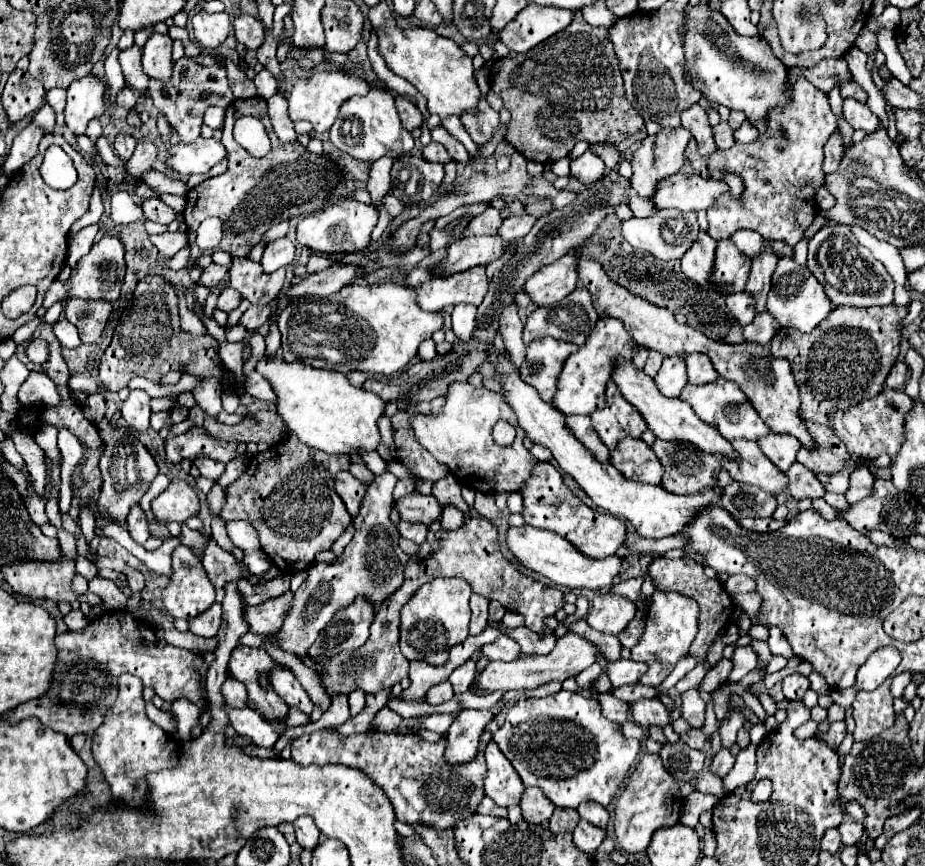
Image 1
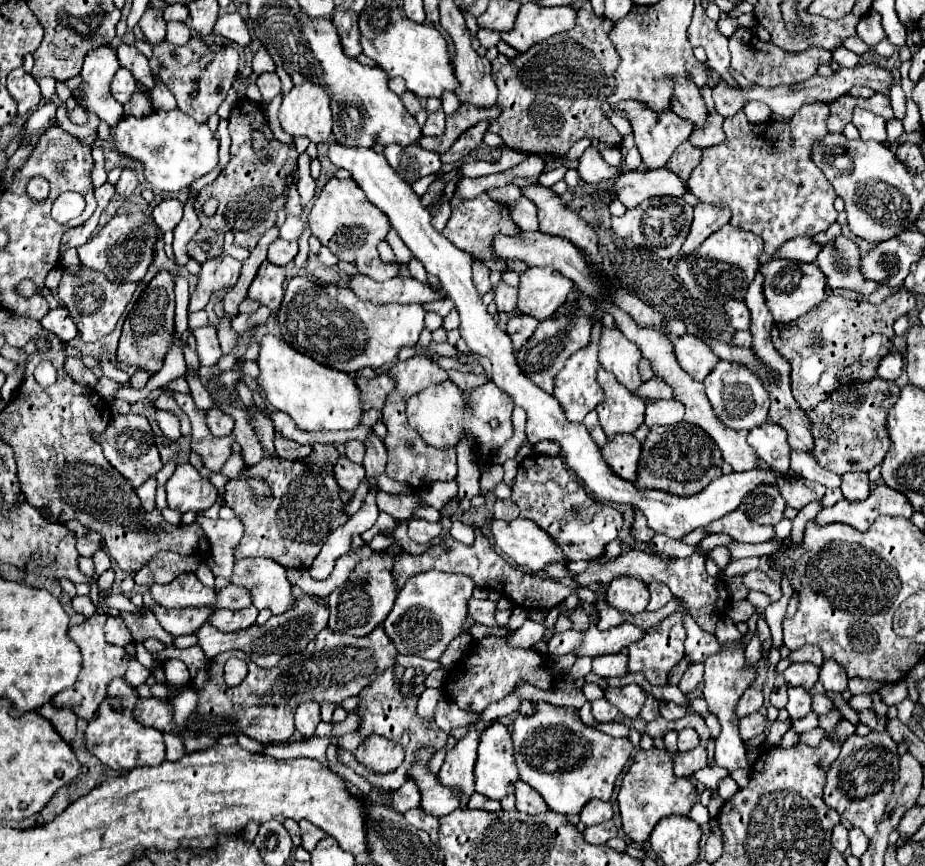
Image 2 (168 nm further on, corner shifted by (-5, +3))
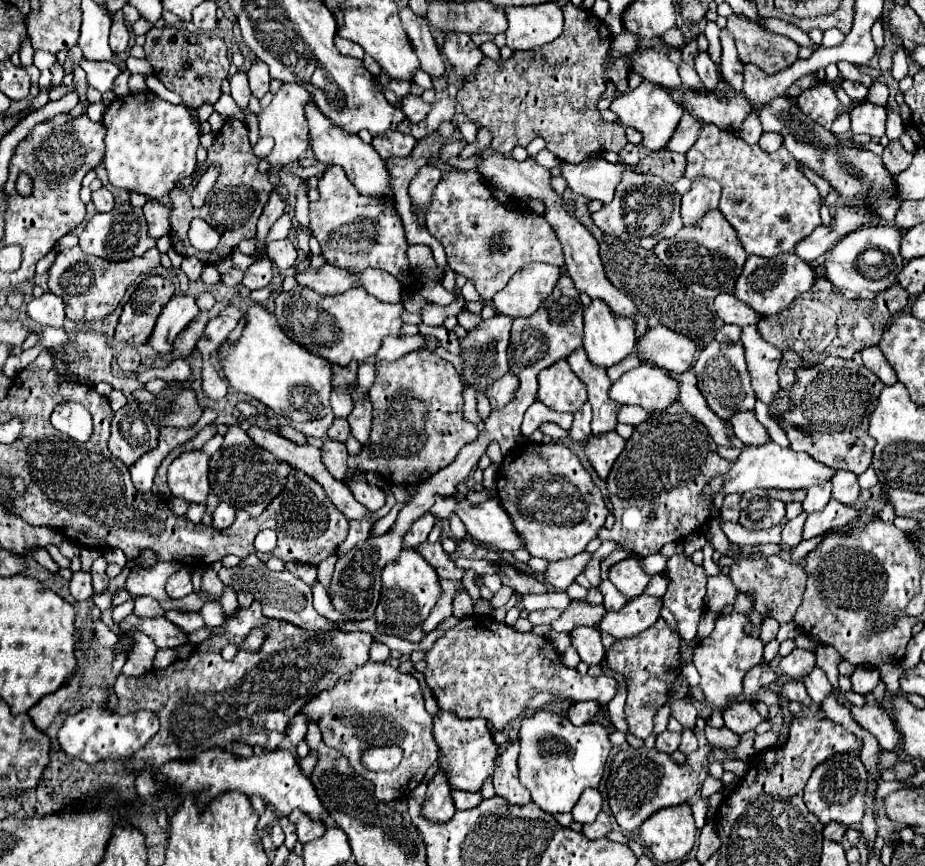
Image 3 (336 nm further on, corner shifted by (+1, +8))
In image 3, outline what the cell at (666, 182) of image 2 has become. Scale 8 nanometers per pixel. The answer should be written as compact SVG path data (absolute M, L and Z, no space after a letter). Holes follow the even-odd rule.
M588 157L578 165L562 163L560 169L562 177L574 193L584 195L588 199L598 199L602 203L612 201L614 189L624 175L624 169L634 171L634 167L612 165L602 157Z

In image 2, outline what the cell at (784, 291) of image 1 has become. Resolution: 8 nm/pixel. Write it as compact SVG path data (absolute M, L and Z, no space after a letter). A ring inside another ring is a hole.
M770 260L768 264L760 266L764 274L764 296L766 304L776 322L788 324L796 318L808 314L818 304L826 300L826 276L818 270L816 264L794 262L794 260Z

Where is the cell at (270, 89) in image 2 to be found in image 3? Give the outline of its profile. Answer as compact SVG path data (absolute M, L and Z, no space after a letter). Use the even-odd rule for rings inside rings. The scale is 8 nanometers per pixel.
M256 61L250 71L248 71L248 83L250 83L250 91L256 99L262 99L268 93L268 85L270 85L270 75L268 75L268 65L264 65L262 61Z

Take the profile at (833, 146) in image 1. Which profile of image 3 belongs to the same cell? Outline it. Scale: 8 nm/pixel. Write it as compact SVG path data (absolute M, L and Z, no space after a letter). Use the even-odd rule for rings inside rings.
M826 83L806 89L796 99L796 105L802 109L802 113L806 113L812 121L822 125L824 129L832 127L832 121L836 119L836 115L840 115L842 111L848 111L848 107L844 107L836 97L834 89Z

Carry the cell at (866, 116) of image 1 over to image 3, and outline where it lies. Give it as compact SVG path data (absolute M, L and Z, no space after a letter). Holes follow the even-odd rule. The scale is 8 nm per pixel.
M860 103L850 113L852 133L866 133L872 141L878 141L886 129L886 107L872 103Z

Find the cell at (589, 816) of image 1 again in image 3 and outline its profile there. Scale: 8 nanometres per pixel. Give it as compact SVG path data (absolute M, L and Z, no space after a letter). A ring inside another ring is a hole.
M586 789L580 795L580 801L572 809L572 817L578 823L592 823L602 809L602 795L598 789Z

